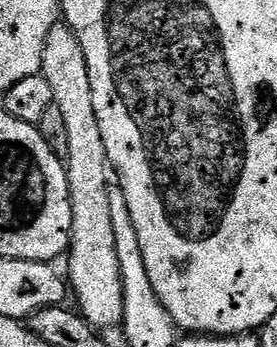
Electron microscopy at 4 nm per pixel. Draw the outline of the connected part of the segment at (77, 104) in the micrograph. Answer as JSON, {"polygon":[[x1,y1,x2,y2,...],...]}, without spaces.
{"polygon":[[58,21,52,32,48,32,48,40,44,40,41,74,52,88,52,100,64,115,65,127,68,131,68,156,64,160,72,200,68,286,72,291,72,298,78,301,76,303,78,313,86,319,88,325,93,328,101,328,100,326,118,328,122,325,122,265,116,248,116,232,112,228,111,187,106,186,108,163,104,136,100,136,100,120,96,120,96,107,92,104,92,84,88,80,88,60,84,60,84,48,80,40,76,40,76,32,72,32,72,28,66,25,65,21]]}

